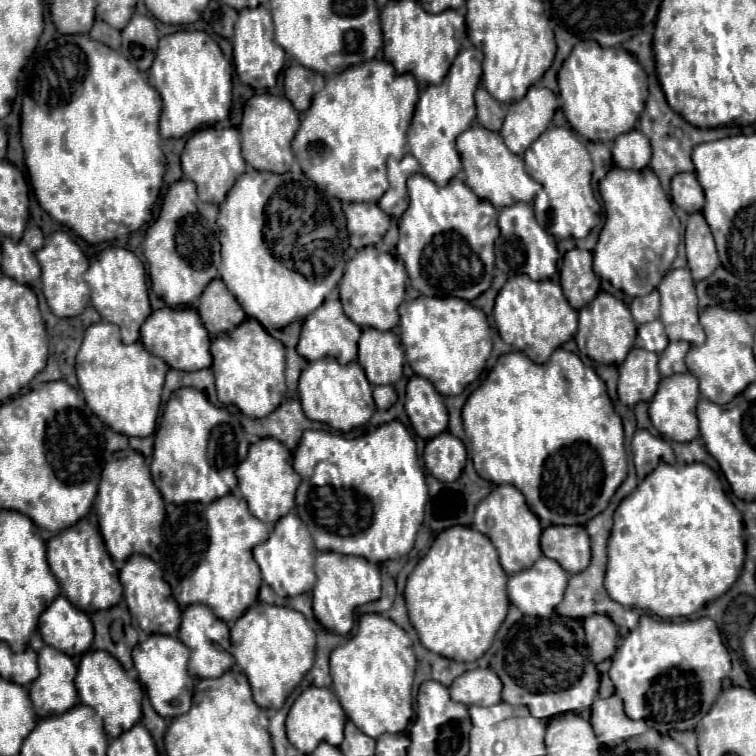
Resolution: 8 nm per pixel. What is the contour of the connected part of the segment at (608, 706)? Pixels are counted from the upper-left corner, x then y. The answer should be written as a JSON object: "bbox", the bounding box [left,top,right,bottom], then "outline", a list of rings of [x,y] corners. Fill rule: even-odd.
{"bbox":[591,695,647,747],"outline":[[[617,695],[597,699],[591,707],[591,725],[601,745],[615,747],[627,737],[647,731],[645,721],[633,721],[623,711],[623,701]]]}

